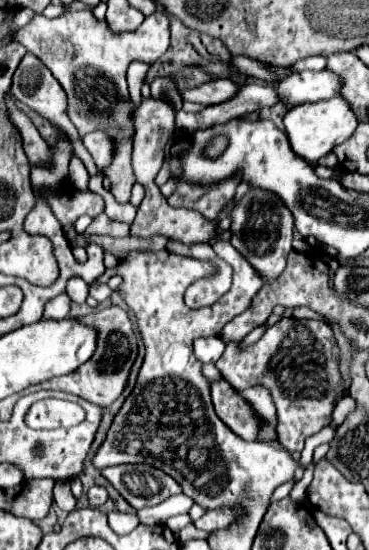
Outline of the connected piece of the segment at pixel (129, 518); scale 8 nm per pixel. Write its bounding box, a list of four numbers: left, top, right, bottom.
[109,510,139,534]

